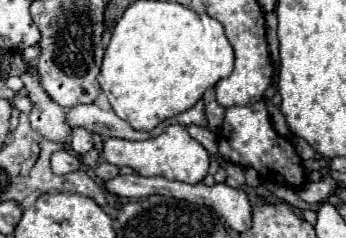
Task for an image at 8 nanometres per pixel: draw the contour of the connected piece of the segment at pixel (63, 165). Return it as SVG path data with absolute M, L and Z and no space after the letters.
M58 150L52 154L52 172L54 174L70 174L80 170L80 158L68 150Z

